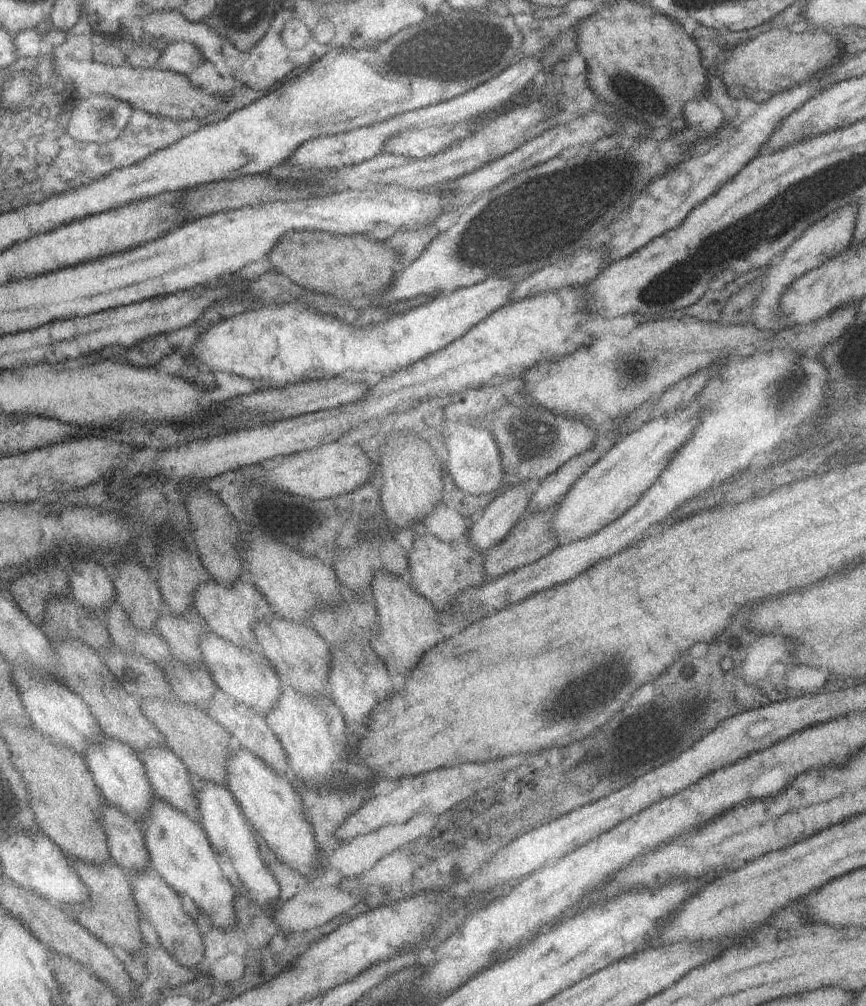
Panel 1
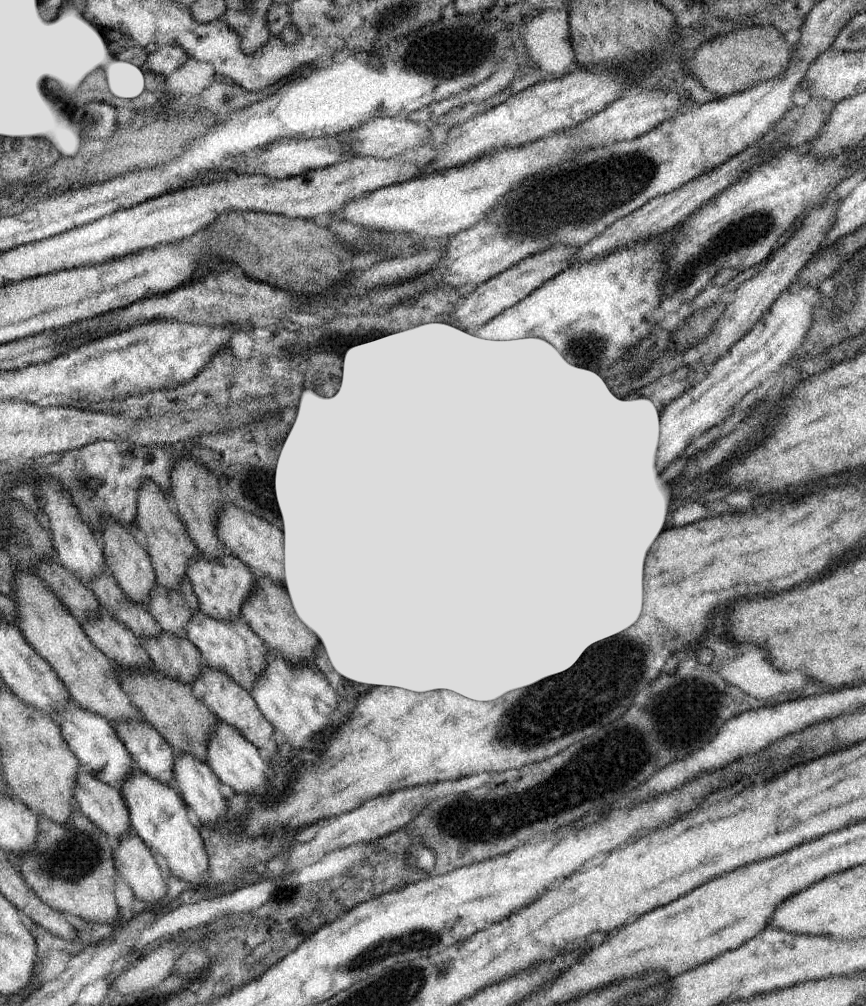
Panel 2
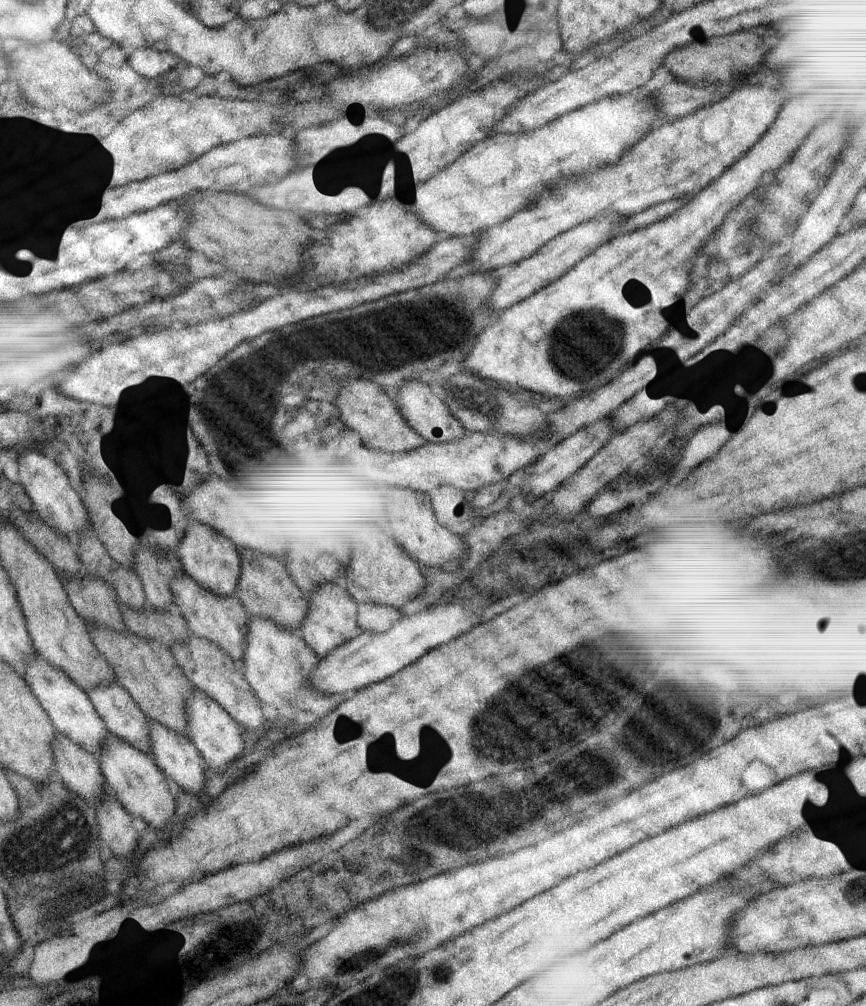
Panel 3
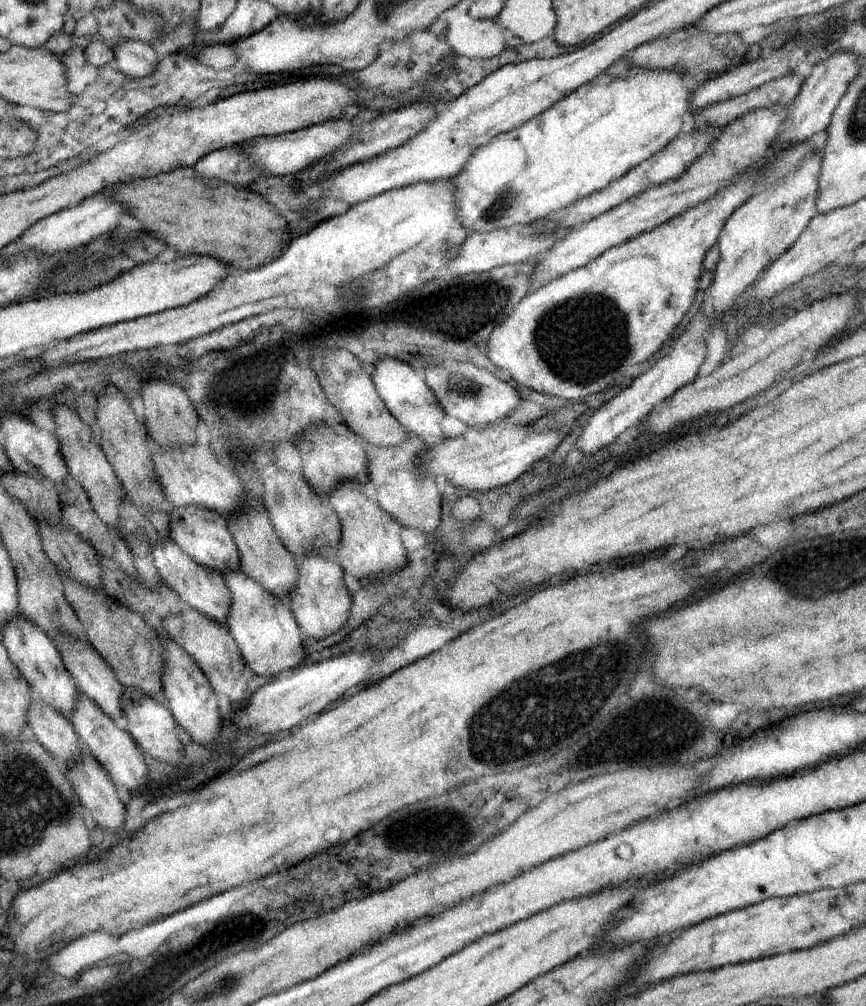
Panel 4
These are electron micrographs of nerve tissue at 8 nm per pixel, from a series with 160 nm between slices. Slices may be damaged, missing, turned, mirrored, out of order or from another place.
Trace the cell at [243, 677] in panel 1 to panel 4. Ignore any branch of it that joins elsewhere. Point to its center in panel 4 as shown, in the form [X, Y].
[203, 589]

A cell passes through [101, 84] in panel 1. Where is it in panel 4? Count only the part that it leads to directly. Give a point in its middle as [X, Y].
[26, 77]

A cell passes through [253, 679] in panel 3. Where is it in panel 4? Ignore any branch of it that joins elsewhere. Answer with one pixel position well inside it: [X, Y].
[271, 642]

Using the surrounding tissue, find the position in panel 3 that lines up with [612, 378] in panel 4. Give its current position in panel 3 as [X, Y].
[612, 378]

